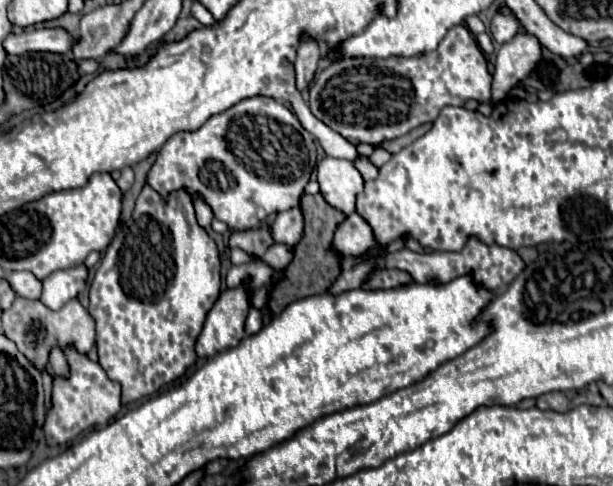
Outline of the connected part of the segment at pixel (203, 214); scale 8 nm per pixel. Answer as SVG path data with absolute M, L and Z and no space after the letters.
M198 196L198 200L194 200L194 208L196 208L196 216L198 216L200 226L210 230L210 222L212 222L214 214L212 214L212 208L208 206L208 202L202 196Z

